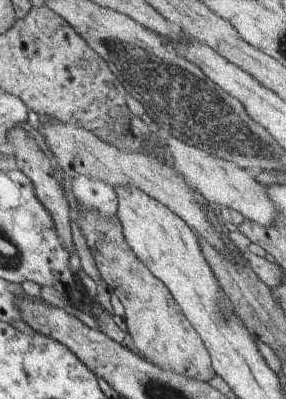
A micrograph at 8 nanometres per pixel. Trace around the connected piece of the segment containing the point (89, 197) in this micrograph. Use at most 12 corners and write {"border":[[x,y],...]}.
{"border":[[74,175],[73,195],[103,218],[118,211],[114,186]]}

